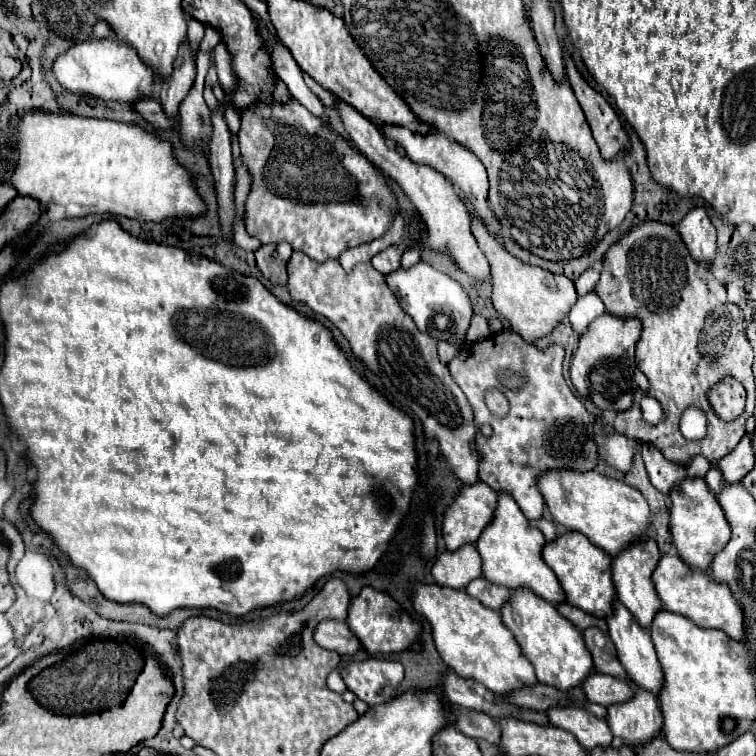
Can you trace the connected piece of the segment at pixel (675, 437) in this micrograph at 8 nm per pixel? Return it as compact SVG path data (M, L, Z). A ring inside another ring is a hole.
M644 222L644 224L636 226L632 232L628 232L620 242L616 242L606 252L604 268L602 268L602 274L600 274L600 280L598 280L594 292L602 298L606 310L612 316L638 318L642 322L642 336L636 344L636 366L646 374L650 388L646 392L638 390L634 394L632 408L626 412L618 412L618 416L614 420L616 430L624 432L628 436L634 436L638 440L644 440L646 444L658 448L664 454L664 458L668 458L670 462L682 464L682 466L690 464L692 458L698 454L710 462L726 456L742 440L744 424L754 412L754 378L752 378L752 346L744 332L742 312L734 304L728 302L724 284L718 282L708 268L696 264L690 258L686 244L682 242L680 234L672 226L662 224L662 222ZM724 378L736 378L746 390L746 408L732 422L720 420L718 414L714 412L712 404L706 398L710 388L718 386ZM644 394L662 402L666 418L660 426L650 426L642 420L640 396L644 396ZM690 406L698 406L708 414L708 434L706 434L706 438L696 440L696 442L686 440L680 432L680 418L682 418L684 410Z

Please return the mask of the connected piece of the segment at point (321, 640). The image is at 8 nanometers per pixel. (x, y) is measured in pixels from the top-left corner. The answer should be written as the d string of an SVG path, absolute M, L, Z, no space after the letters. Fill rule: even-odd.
M326 618L316 626L314 640L322 648L334 650L338 654L348 654L348 656L356 654L356 650L360 648L358 638L350 632L348 624L340 620L332 620L332 618Z

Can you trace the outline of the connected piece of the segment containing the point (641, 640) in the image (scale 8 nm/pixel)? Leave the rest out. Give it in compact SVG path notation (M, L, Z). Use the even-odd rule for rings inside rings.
M618 600L612 602L612 614L606 616L606 622L608 622L610 638L616 646L618 658L620 658L622 666L626 668L628 676L632 676L632 680L636 680L638 686L648 688L650 692L658 694L660 686L662 686L662 668L660 668L658 658L656 658L656 652L654 652L654 646L650 640L650 632L646 628L642 628L638 624L638 620L632 616L632 612L628 612L628 608L624 608Z

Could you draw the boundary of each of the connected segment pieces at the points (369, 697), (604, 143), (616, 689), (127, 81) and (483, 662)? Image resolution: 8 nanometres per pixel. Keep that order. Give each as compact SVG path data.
M370 658L364 662L352 660L344 664L340 674L350 692L374 706L384 704L394 696L396 686L404 678L404 668L400 662Z
M564 54L564 58L566 58L568 82L570 82L576 98L578 98L584 114L586 114L586 120L592 128L592 134L594 134L594 140L600 148L602 158L604 160L616 158L620 152L628 154L630 152L630 140L628 140L626 132L622 130L622 124L620 124L616 112L592 86L588 86L588 82L576 70L572 58L568 54Z
M592 672L584 678L582 690L590 702L596 702L602 706L626 702L628 698L632 698L632 690L630 690L626 680L598 674L598 672Z
M90 38L74 44L54 60L52 74L62 84L62 88L72 94L90 94L102 100L116 100L128 104L136 102L138 98L148 98L152 94L154 76L152 68L146 68L134 48L112 38Z
M412 582L412 604L414 610L430 622L432 636L444 664L448 664L460 676L474 678L488 690L500 694L524 684L534 686L538 682L532 664L522 656L518 642L502 624L500 614L484 608L480 600L468 596L466 592L456 592L456 588Z

